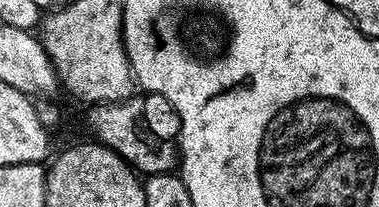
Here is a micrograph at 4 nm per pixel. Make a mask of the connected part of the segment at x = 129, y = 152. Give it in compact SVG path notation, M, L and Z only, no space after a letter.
M135 94L116 103L95 104L88 108L86 122L91 126L99 143L117 153L133 170L141 175L171 173L178 164L177 143L146 135L142 129L143 97Z

